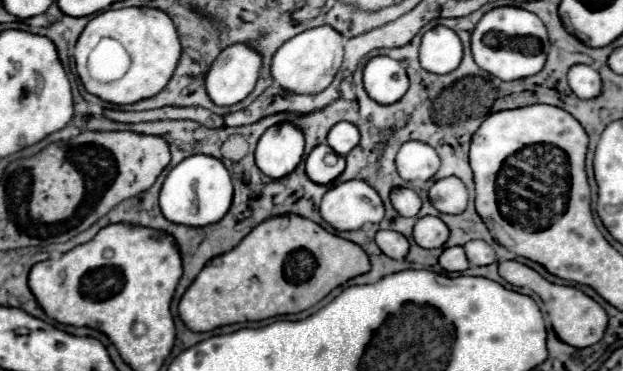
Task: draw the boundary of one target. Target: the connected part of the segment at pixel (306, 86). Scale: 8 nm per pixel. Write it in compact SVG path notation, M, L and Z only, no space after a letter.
M322 25L316 29L308 29L290 41L286 41L272 59L272 77L274 83L284 87L292 93L320 93L324 91L336 73L340 71L342 57L344 57L344 45L346 37L342 33L334 33L330 25Z

